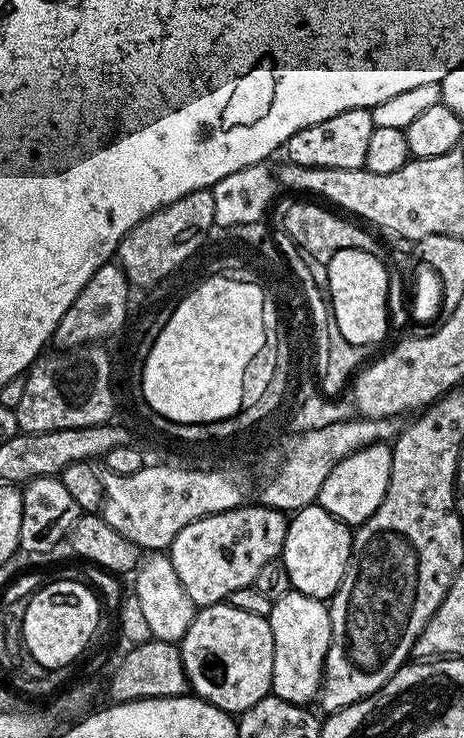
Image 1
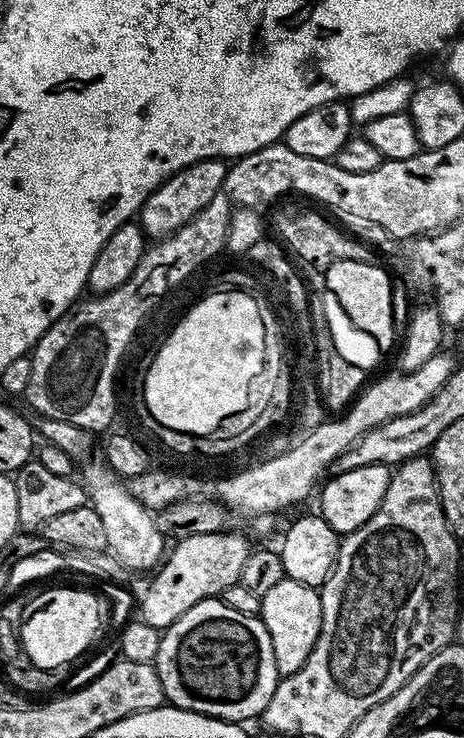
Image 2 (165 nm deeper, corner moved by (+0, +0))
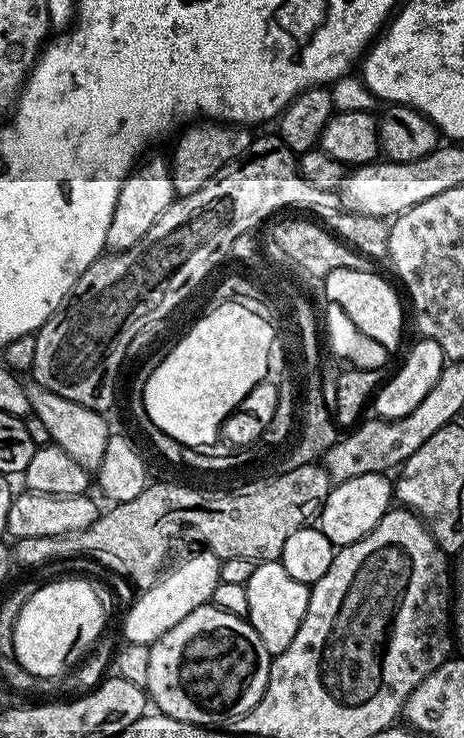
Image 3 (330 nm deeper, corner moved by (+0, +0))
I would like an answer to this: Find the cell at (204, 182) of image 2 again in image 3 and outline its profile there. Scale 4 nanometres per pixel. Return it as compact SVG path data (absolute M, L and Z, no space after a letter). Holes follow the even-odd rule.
M192 122L184 130L176 140L176 149L170 155L172 191L177 197L189 196L194 194L194 190L202 190L210 178L217 176L230 161L239 158L254 139L251 127L223 122Z

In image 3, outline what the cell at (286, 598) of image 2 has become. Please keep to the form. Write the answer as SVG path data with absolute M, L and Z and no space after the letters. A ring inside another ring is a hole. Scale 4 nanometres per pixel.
M260 562L253 567L247 582L250 610L247 621L258 630L258 638L262 638L262 646L273 656L282 654L302 626L308 609L310 595L309 585L298 582L286 574L286 570L279 562Z

